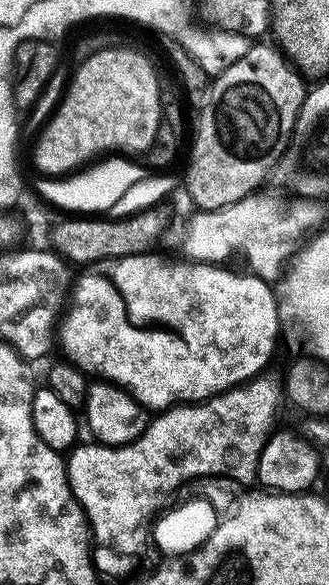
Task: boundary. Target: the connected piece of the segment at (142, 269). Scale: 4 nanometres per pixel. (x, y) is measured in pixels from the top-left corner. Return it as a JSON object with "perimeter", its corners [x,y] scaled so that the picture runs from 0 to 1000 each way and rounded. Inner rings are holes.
{"perimeter":[[[480,434],[301,444],[295,450],[258,453],[240,463],[249,465],[240,472],[234,467],[219,485],[219,504],[210,508],[207,525],[185,542],[182,559],[170,568],[173,586],[188,586],[188,602],[201,607],[191,610],[277,644],[356,656],[383,670],[395,670],[447,701],[502,701],[544,691],[635,684],[641,677],[660,677],[666,670],[687,670],[696,663],[717,663],[726,656],[742,656],[751,650],[766,650],[787,641],[805,631],[796,627],[830,612],[833,593],[845,588],[851,542],[836,494],[812,480],[793,479],[787,472],[751,468],[745,463],[711,467],[696,465],[687,455],[599,448],[526,451],[517,444],[489,444],[486,439],[468,436]]]}

